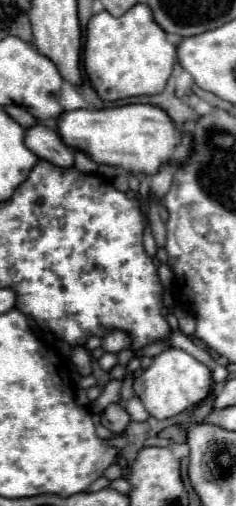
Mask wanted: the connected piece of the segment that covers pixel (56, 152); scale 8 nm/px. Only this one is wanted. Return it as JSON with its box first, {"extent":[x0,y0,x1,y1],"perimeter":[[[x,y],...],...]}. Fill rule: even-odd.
{"extent":[25,121,73,167],"perimeter":[[[37,121],[35,127],[25,129],[25,145],[39,159],[45,159],[57,167],[71,167],[73,165],[71,149],[65,147],[65,143],[59,139],[55,129],[51,129],[47,123]]]}

